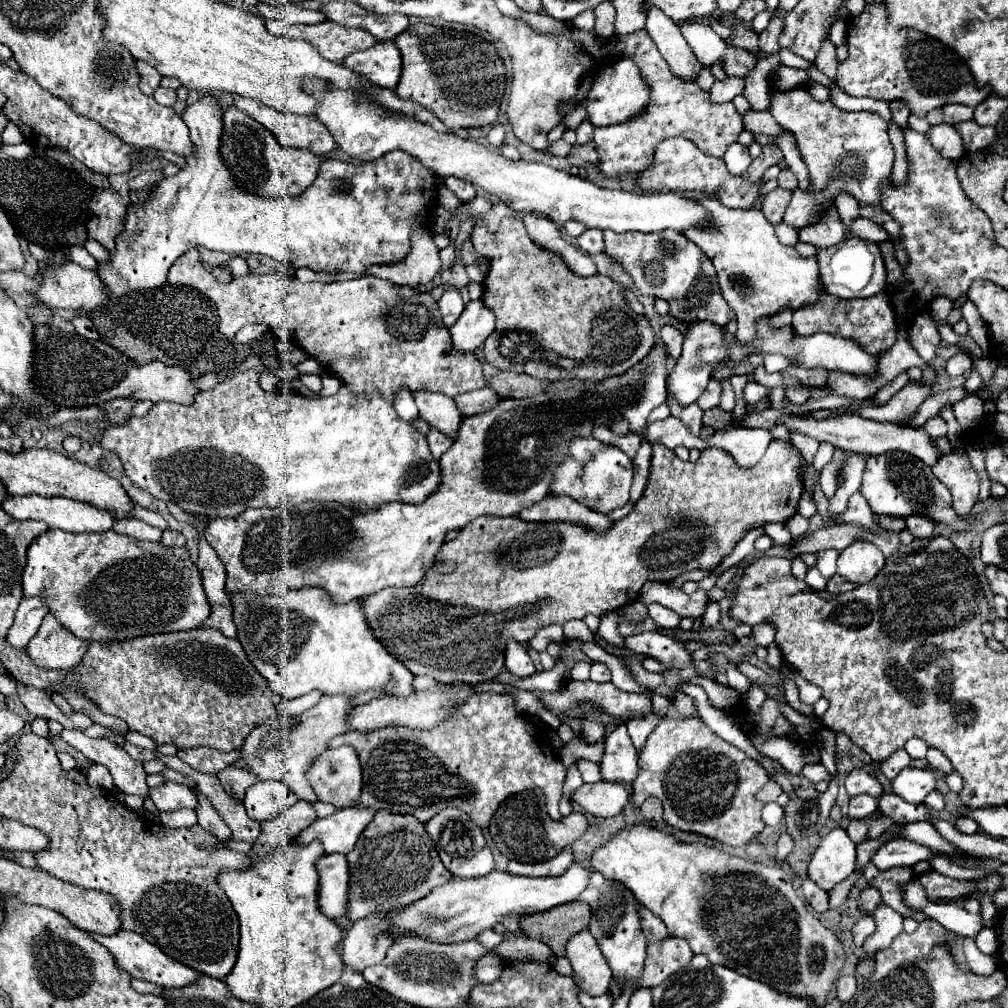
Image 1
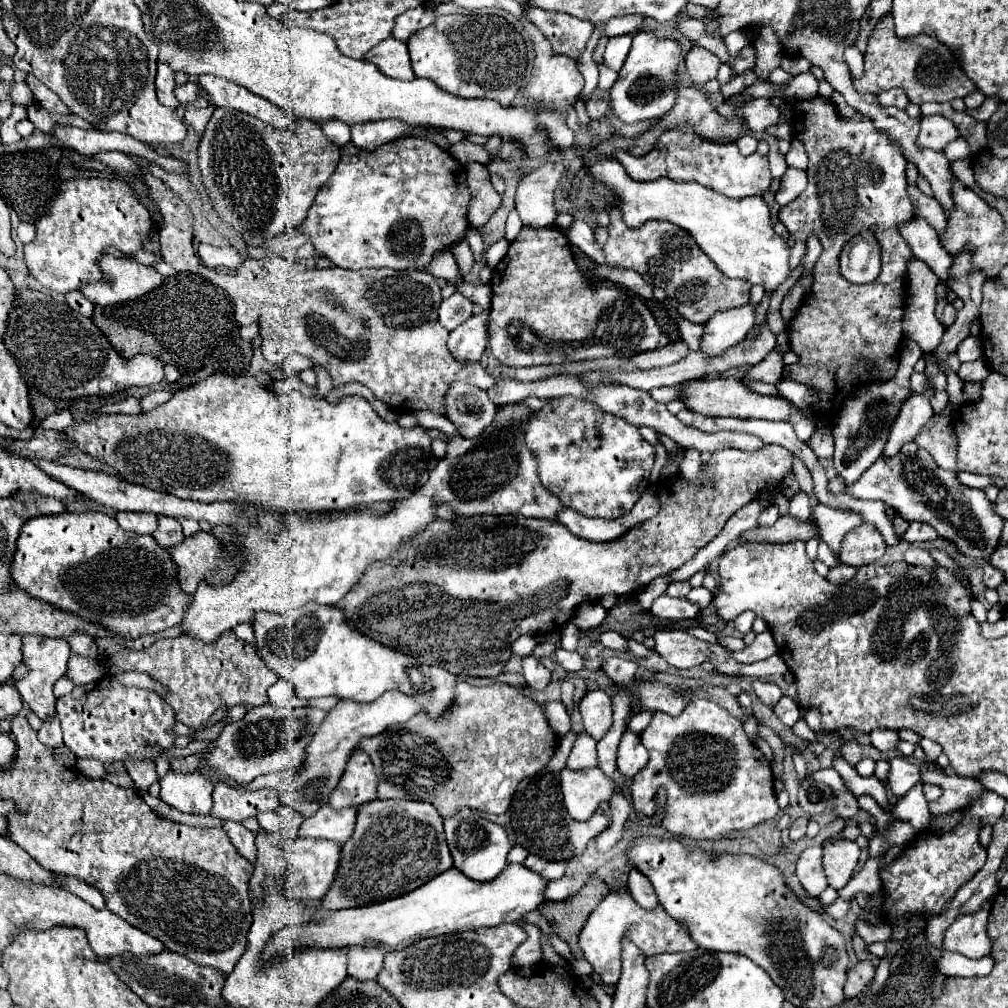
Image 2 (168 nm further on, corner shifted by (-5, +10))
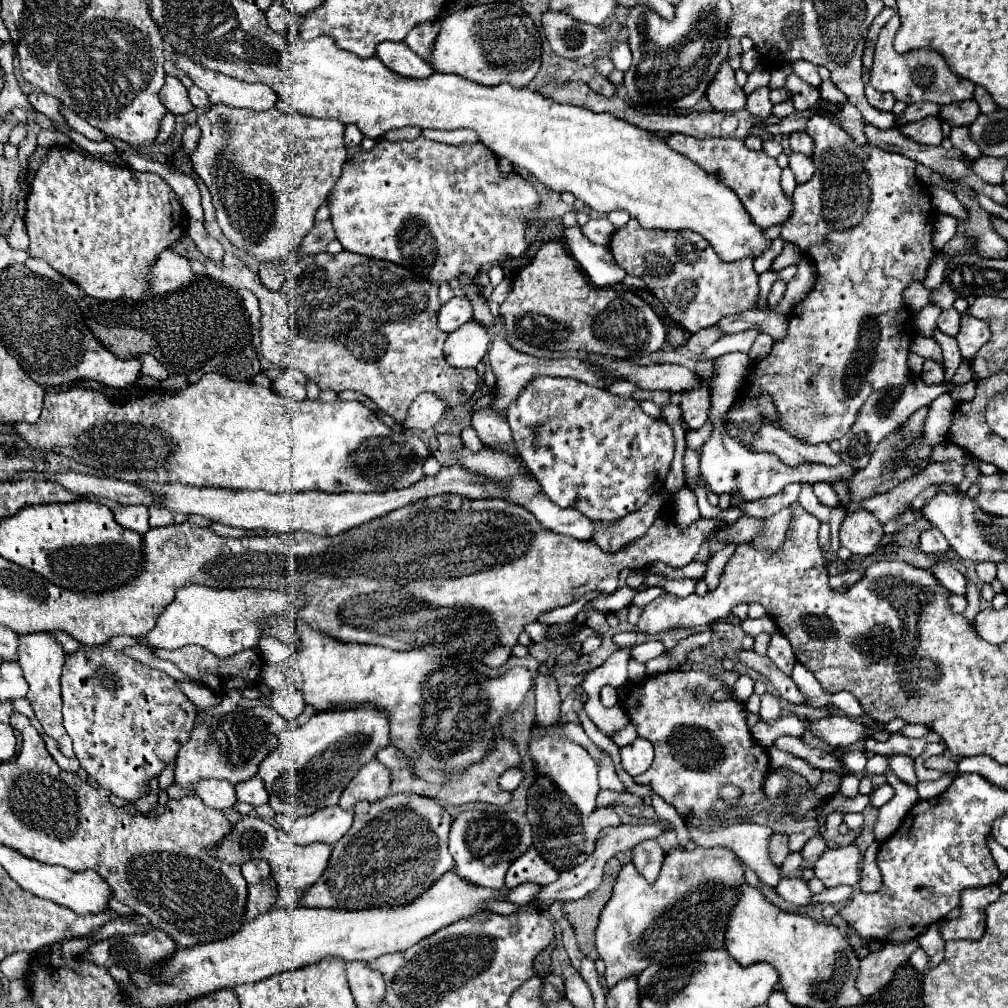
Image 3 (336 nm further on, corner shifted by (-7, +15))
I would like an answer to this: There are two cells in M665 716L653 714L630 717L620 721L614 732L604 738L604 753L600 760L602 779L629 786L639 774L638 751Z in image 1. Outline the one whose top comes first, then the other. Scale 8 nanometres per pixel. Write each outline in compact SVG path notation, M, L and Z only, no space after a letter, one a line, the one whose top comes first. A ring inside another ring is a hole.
M650 713L643 717L630 717L625 720L627 731L636 750L640 751L645 746L647 738L664 717L663 714Z
M620 721L614 732L604 738L604 753L600 760L602 779L629 786L639 774L638 750L627 731L625 721Z

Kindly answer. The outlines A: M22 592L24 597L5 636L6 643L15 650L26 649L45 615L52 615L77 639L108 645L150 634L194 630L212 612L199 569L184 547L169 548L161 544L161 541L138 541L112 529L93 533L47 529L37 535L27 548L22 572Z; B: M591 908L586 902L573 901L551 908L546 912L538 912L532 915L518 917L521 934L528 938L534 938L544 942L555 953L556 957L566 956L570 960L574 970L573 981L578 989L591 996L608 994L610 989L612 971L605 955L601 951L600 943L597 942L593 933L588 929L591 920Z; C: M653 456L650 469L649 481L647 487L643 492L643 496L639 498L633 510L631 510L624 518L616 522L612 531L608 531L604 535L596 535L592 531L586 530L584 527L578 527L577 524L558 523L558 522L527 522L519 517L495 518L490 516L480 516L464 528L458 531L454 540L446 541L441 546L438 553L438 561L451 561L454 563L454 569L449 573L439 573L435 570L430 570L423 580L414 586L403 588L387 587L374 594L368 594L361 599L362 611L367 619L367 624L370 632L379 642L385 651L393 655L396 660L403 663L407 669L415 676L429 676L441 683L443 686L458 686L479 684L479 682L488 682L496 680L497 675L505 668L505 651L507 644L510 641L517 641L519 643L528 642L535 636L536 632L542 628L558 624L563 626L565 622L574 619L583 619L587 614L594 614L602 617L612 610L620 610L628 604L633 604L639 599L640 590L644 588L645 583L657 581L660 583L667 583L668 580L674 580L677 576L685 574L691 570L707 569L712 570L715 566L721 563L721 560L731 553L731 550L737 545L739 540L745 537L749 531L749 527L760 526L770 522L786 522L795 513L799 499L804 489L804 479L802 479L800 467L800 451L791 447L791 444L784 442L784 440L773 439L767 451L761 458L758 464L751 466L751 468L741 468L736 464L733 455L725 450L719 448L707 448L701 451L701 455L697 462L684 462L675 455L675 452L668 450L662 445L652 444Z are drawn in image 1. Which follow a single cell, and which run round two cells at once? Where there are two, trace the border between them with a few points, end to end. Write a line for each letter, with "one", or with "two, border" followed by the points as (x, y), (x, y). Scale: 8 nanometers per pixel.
A: two, border (24, 597), (36, 595), (42, 598), (48, 614)
B: two, border (587, 929), (582, 929), (575, 933), (566, 942), (566, 955)
C: one

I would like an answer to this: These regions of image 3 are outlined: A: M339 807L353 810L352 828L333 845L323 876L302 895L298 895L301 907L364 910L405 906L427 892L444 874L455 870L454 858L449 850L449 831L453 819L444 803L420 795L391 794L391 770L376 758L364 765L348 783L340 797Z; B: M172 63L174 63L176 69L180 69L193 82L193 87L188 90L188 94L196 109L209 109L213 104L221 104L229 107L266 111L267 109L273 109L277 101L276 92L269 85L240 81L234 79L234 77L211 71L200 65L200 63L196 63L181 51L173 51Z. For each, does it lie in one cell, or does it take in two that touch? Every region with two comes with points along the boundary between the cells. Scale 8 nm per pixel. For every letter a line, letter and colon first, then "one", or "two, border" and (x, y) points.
A: two, border (391, 794), (371, 802), (366, 800), (359, 801), (353, 809)
B: two, border (193, 85), (196, 84), (207, 95), (212, 104)

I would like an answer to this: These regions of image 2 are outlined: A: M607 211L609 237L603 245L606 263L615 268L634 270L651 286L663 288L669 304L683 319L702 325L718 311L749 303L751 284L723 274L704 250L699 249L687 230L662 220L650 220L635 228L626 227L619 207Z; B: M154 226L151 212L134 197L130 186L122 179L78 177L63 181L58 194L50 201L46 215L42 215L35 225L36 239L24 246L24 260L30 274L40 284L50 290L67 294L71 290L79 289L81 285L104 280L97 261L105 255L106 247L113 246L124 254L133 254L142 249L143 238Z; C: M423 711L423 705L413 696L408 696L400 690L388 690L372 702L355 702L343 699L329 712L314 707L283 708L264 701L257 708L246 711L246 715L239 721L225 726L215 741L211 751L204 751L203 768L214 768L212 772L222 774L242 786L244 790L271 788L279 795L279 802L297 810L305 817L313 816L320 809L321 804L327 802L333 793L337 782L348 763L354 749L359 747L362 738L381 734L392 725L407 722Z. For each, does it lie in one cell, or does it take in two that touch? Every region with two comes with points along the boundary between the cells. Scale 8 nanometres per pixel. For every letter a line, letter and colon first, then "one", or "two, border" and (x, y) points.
A: one
B: one
C: two, border (327, 712), (309, 741), (305, 761), (298, 769), (268, 773), (245, 784)

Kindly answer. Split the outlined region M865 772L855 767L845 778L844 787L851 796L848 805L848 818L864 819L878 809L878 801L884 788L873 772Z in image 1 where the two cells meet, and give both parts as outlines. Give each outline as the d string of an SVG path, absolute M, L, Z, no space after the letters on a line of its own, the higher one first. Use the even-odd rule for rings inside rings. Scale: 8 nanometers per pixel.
M855 767L845 778L844 787L849 796L855 797L860 795L874 796L874 799L880 799L884 788L875 776L873 772L865 772L865 770L859 770L859 767Z
M860 795L851 797L848 805L848 818L850 819L864 819L878 809L878 799L874 796Z

